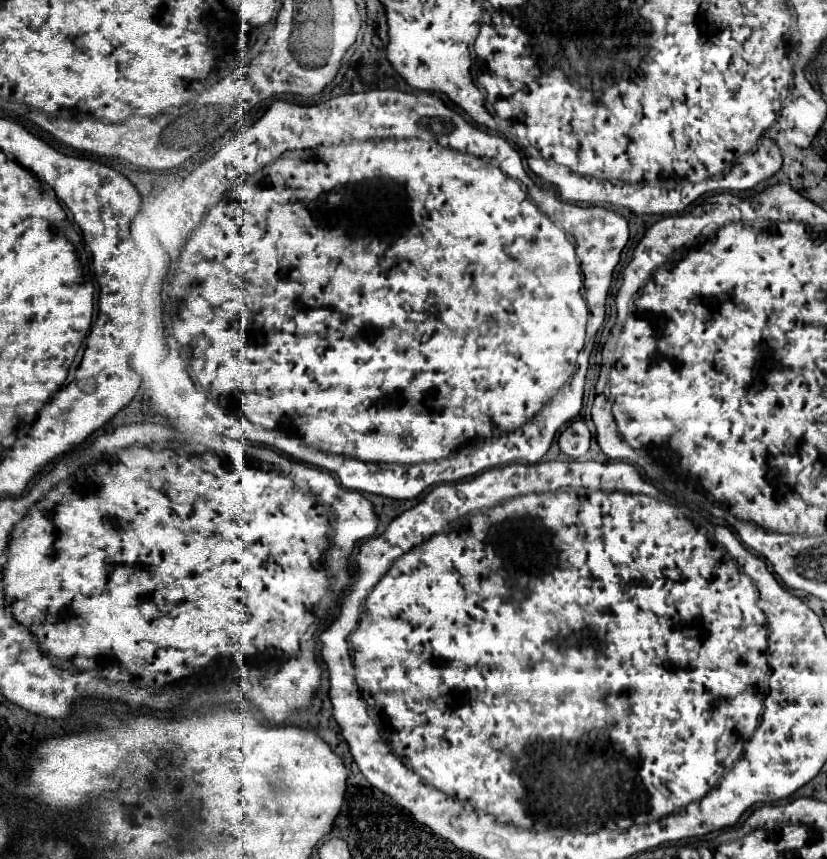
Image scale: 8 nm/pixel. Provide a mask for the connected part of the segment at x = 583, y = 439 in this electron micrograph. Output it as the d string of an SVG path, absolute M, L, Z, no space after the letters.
M582 420L572 422L558 438L560 450L570 458L582 458L590 448L590 430Z

